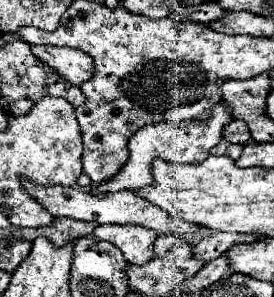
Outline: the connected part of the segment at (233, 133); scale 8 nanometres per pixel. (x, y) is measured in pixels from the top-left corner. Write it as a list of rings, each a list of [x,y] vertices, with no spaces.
[[[239,119],[231,121],[231,123],[225,127],[223,137],[225,137],[229,143],[241,143],[241,145],[245,145],[245,143],[251,139],[251,137],[249,137],[249,131],[247,131],[247,123],[243,123],[243,121],[239,121]]]

